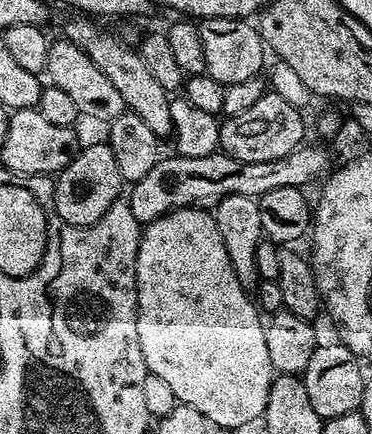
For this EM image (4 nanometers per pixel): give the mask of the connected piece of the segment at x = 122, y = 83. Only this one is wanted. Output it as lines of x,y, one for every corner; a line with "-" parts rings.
70,17
74,18
70,18
66,22
65,41
76,44
76,48
83,50
92,60
92,64
96,64
96,68
100,68
100,72
104,72
104,76
108,76
112,88
116,88
116,92
120,92
123,107
129,113
140,116
140,120
144,120
144,124
148,124
148,128
152,128
152,132
159,140
169,139
172,128
171,95
164,88
160,88
157,80
148,73
148,67
144,65
144,60
138,54
137,49
133,45
125,46
116,37
102,31
94,23
97,21
93,17

